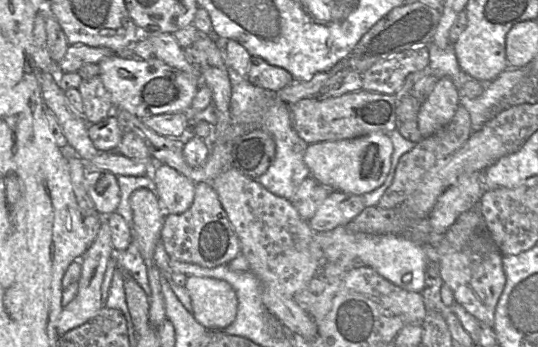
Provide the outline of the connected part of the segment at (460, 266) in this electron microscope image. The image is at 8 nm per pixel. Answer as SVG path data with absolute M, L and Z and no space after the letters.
M479 203L463 212L446 231L436 246L436 261L443 283L452 290L455 302L480 321L493 327L495 308L504 289L506 275L503 269L503 255L490 234Z

